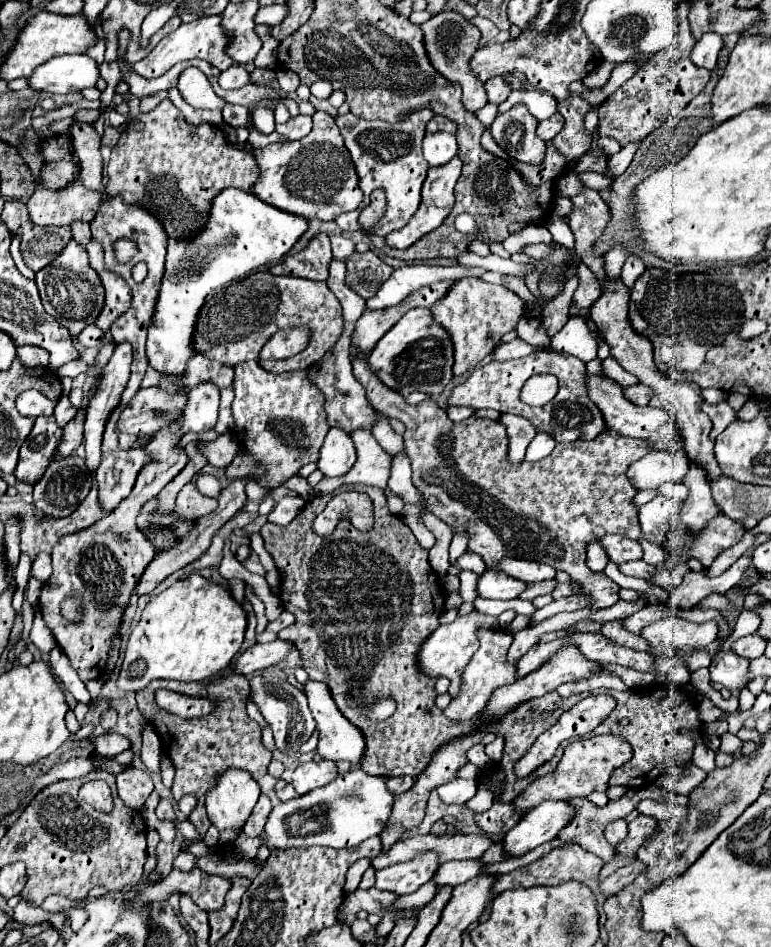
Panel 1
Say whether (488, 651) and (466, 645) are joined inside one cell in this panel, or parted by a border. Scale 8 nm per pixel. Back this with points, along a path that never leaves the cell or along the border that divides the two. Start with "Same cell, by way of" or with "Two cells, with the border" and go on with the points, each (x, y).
Two cells, with the border (453, 698), (457, 697), (460, 692), (461, 676), (466, 665), (470, 662), (472, 655), (478, 650), (477, 628), (479, 626), (499, 628)

